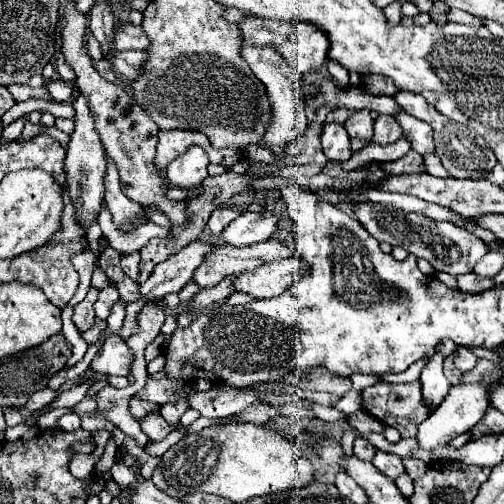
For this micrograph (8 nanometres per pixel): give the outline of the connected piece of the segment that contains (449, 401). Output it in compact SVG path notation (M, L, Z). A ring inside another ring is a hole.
M460 384L460 386L452 386L448 396L444 398L444 402L418 426L418 448L420 450L436 450L444 444L448 444L452 438L468 432L474 424L480 422L480 418L484 416L486 408L488 408L488 386L486 384Z

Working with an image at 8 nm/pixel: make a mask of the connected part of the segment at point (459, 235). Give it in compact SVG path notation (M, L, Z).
M358 204L356 218L362 222L362 226L378 240L388 242L390 246L400 246L406 252L428 260L438 272L446 272L452 276L470 272L470 258L484 258L488 252L488 246L476 238L472 232L454 226L452 222L436 222L424 214L416 212L404 212L390 206L374 206L374 204Z

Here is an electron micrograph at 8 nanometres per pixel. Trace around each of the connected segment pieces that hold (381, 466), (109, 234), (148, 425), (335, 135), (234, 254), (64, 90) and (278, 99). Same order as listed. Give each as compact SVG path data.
M376 452L376 456L374 456L374 460L372 460L372 464L382 472L382 474L386 474L386 476L390 476L392 480L396 480L398 476L402 476L406 470L404 470L404 466L402 466L402 460L398 458L398 456L394 456L394 454L388 454L388 452Z
M105 201L102 202L102 210L98 216L98 224L110 246L118 252L125 252L121 254L131 254L141 250L151 237L172 238L170 228L156 225L151 221L139 226L132 233L126 234L120 232L112 222L112 215L110 214Z
M148 414L140 420L140 424L142 430L150 436L150 440L162 440L170 430L174 430L174 426L168 426L160 414Z
M332 122L322 128L322 150L326 158L334 162L346 162L352 156L350 138L342 124Z
M268 240L246 248L236 248L220 242L214 244L212 252L194 270L194 282L200 288L210 288L216 286L228 274L254 270L268 260L280 260L290 256L298 256L298 248L292 248L286 242L278 242L278 240Z
M50 80L50 82L46 84L46 88L48 88L48 92L52 94L52 98L54 98L56 102L70 102L70 98L72 98L72 86L70 86L68 82Z
M242 46L242 58L248 62L250 70L258 76L258 80L266 86L268 92L268 102L272 106L272 116L268 122L268 128L262 136L262 142L266 146L290 146L296 138L300 138L306 128L308 120L304 114L304 98L302 98L302 76L294 72L280 56L276 50L270 46L264 48L254 48L254 46Z

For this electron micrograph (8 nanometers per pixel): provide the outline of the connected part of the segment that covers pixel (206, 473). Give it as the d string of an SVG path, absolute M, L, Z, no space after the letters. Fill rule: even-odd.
M252 422L210 426L182 438L160 458L160 464L152 474L154 486L178 500L186 494L206 492L232 502L244 502L272 492L304 488L312 480L314 468L298 446Z

